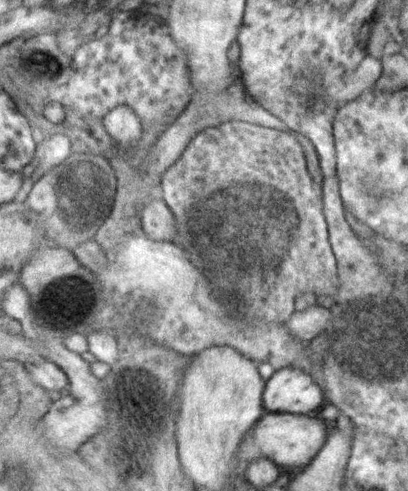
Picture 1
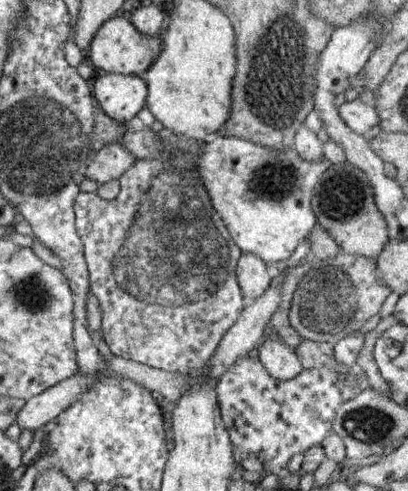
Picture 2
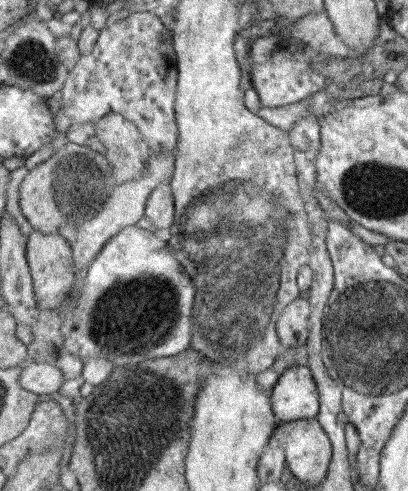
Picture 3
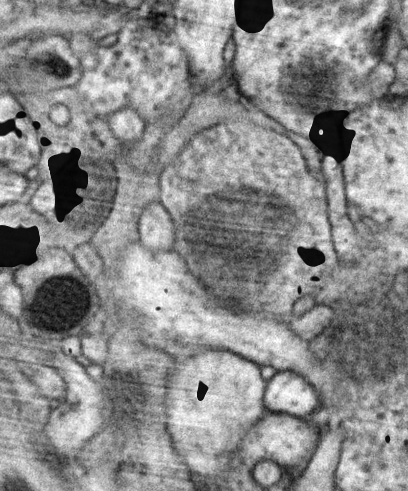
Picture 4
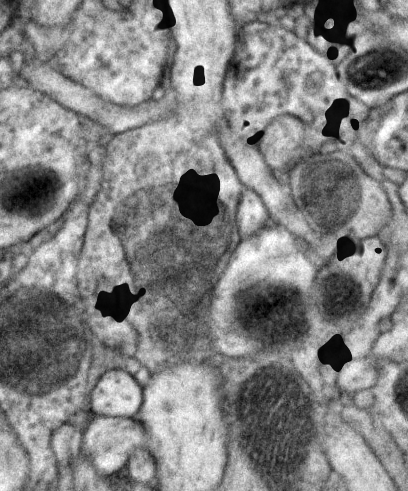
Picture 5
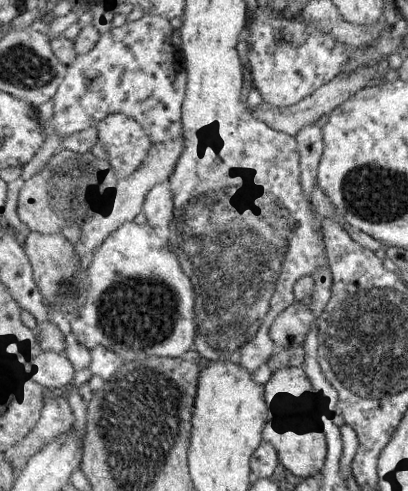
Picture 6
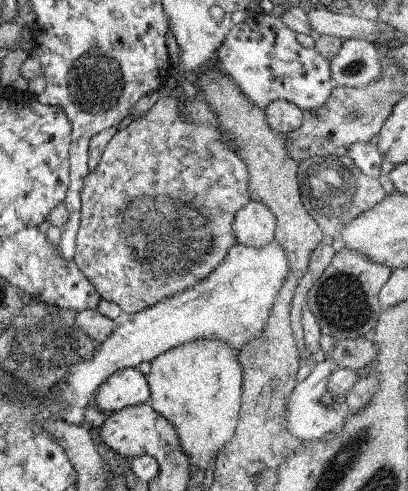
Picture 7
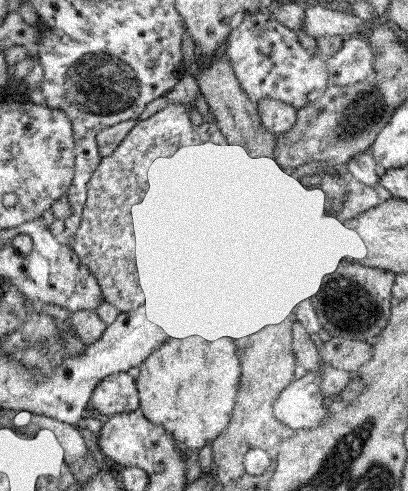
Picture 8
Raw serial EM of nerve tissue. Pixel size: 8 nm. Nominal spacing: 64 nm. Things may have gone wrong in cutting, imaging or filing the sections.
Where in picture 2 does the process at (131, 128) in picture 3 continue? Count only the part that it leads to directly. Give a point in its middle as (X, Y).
(281, 362)

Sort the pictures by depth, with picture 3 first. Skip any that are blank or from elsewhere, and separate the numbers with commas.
3, 6, 5, 2, 1, 4, 7, 8

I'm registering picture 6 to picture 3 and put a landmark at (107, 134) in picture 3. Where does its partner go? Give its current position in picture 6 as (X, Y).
(105, 136)

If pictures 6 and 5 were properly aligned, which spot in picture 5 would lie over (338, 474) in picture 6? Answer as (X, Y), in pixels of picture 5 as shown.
(68, 472)

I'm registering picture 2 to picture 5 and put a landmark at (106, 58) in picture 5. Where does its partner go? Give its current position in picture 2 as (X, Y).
(103, 431)

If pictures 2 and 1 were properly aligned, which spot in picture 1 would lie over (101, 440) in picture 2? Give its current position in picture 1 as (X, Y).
(302, 52)

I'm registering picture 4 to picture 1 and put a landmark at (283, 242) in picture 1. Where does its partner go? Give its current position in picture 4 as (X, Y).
(282, 245)

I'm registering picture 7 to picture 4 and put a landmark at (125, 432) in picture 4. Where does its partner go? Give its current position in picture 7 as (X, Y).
(270, 438)

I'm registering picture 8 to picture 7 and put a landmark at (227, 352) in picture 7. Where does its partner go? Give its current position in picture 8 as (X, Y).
(218, 346)

